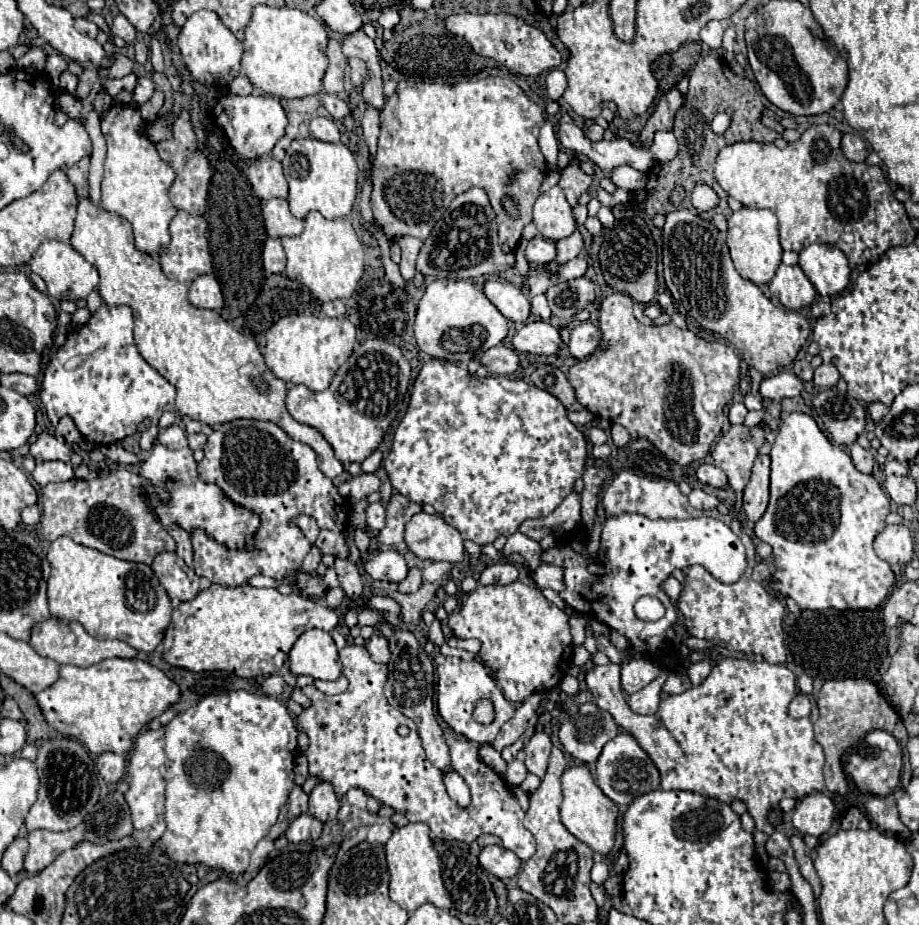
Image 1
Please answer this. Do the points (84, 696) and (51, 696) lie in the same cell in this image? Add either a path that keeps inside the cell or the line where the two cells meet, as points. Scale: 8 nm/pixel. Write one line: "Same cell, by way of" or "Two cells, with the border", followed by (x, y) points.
Same cell, by way of (70, 706)

